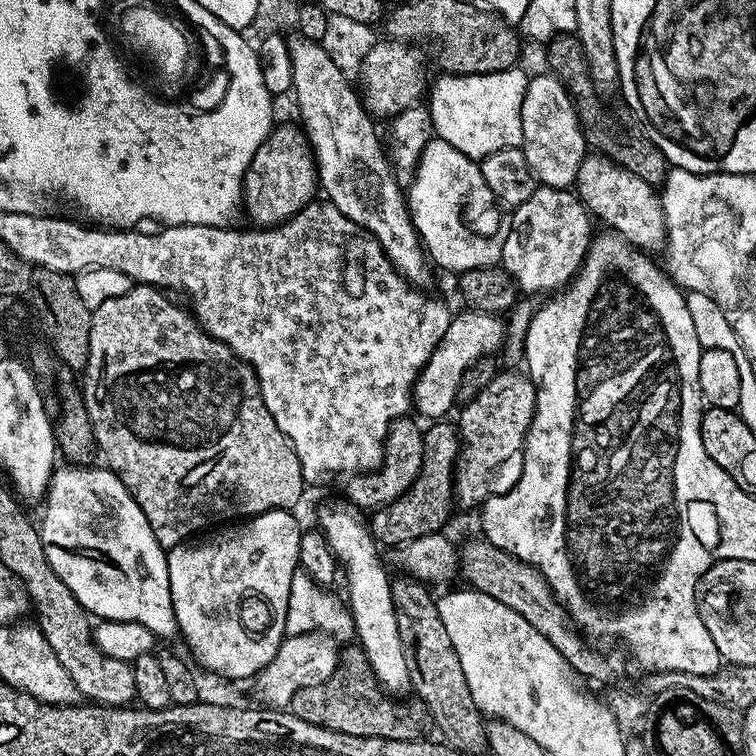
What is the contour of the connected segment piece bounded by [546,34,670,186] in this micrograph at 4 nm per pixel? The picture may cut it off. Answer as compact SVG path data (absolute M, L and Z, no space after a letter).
M555 35L546 44L548 49L548 64L551 75L556 76L566 86L570 98L574 102L576 117L580 123L580 129L584 135L585 145L595 150L601 156L609 156L616 164L621 164L626 170L638 174L647 184L653 186L663 185L665 176L668 175L669 161L664 158L664 151L653 137L647 136L643 130L637 131L636 144L620 144L618 137L612 133L612 124L600 105L601 93L596 91L592 84L590 66L586 58L586 50L582 48L579 35Z

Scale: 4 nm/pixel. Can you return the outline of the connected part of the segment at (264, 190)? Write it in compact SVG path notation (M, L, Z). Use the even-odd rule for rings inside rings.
M277 123L267 138L254 150L244 175L242 212L253 220L257 229L271 228L298 214L318 196L316 162L311 144L299 123Z

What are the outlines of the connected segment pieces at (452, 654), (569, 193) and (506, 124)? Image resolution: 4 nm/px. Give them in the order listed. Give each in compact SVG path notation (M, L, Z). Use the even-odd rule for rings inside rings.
M407 574L391 581L392 601L396 607L398 638L402 638L402 650L406 666L410 670L410 688L422 703L428 707L430 715L436 719L445 741L462 754L484 752L488 746L488 730L485 717L470 694L462 662L458 662L458 650L450 642L450 634L438 614L437 597L431 596L429 585Z
M537 186L530 194L530 198L526 198L526 202L515 205L511 212L512 221L504 232L504 245L500 255L500 264L504 271L512 275L517 289L524 294L532 294L528 292L552 294L563 289L580 269L580 263L584 260L594 235L594 229L592 229L594 220L583 200L572 190Z
M517 66L494 74L473 76L437 75L436 85L434 80L426 104L428 113L432 115L433 133L439 139L450 142L454 150L462 150L462 154L477 162L494 154L494 150L521 147L524 142L522 98L530 79L529 73L524 73L522 68Z

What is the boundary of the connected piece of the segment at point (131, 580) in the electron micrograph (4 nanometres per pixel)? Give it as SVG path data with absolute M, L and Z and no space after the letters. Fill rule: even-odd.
M60 466L48 484L44 517L38 520L46 562L69 587L85 611L100 620L138 622L161 641L177 635L176 615L170 594L170 574L166 550L154 538L154 530L142 514L142 506L107 466Z

